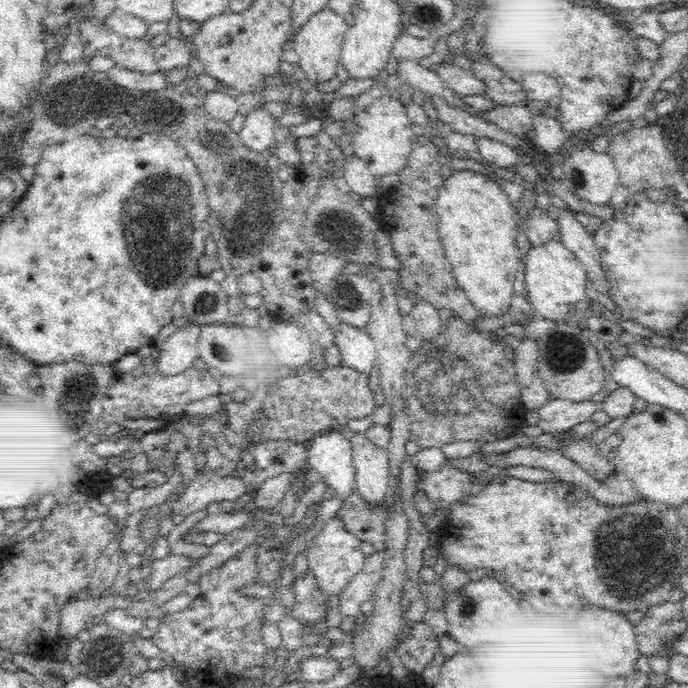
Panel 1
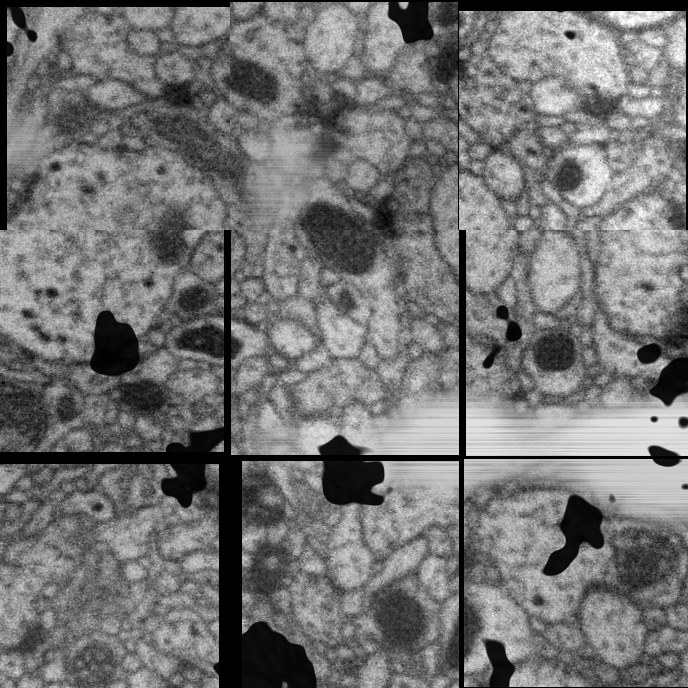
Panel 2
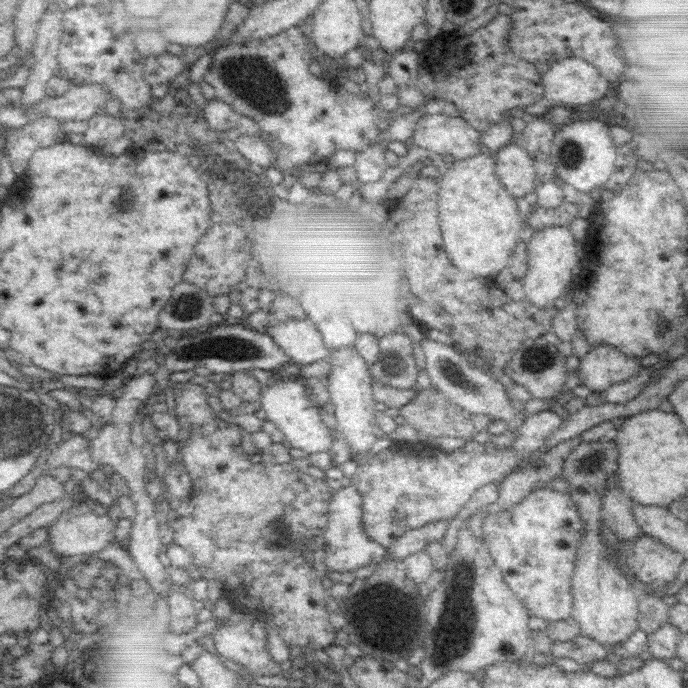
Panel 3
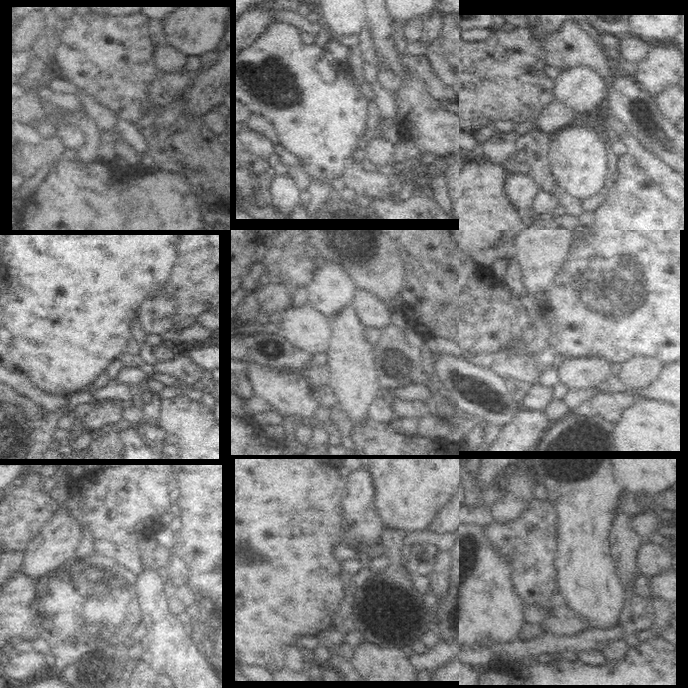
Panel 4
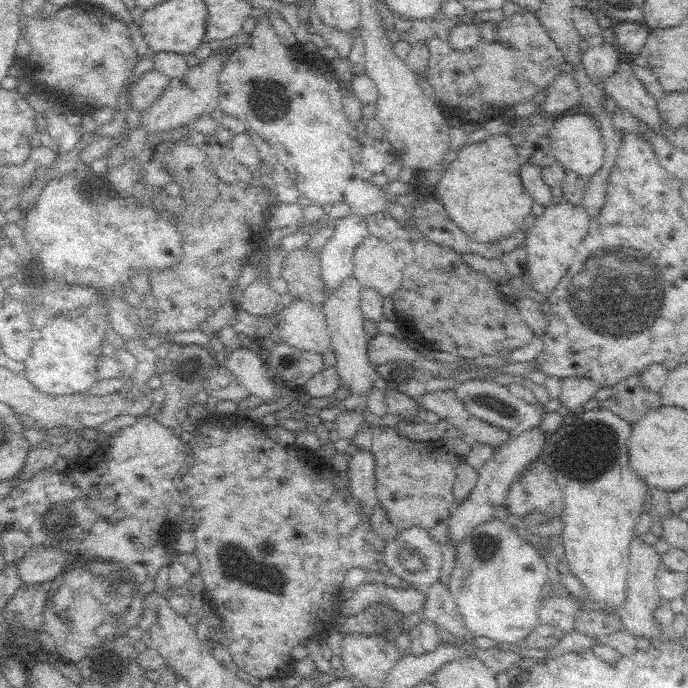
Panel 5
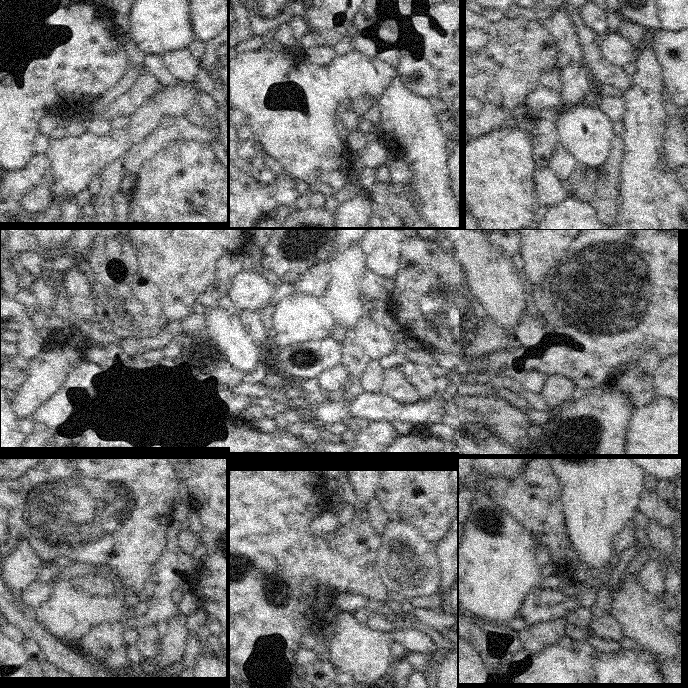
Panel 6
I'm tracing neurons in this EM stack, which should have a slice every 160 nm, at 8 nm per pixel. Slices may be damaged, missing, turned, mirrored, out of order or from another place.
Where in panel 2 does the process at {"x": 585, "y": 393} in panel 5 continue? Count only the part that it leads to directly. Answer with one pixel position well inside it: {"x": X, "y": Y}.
{"x": 622, "y": 358}

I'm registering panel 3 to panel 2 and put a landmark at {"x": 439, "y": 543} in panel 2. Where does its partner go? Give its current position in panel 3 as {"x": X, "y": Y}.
{"x": 427, "y": 541}

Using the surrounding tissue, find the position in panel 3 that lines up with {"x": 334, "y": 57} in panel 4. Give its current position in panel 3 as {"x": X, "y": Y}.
{"x": 328, "y": 68}

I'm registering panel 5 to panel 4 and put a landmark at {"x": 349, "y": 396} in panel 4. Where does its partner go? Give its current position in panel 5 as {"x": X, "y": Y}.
{"x": 348, "y": 400}

